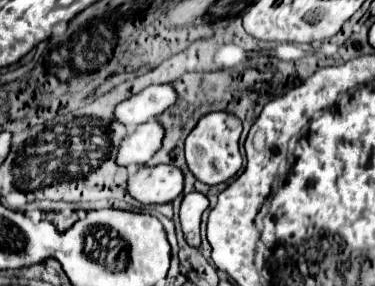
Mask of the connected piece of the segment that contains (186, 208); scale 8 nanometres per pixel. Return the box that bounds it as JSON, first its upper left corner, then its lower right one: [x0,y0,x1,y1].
[180,191,208,247]

